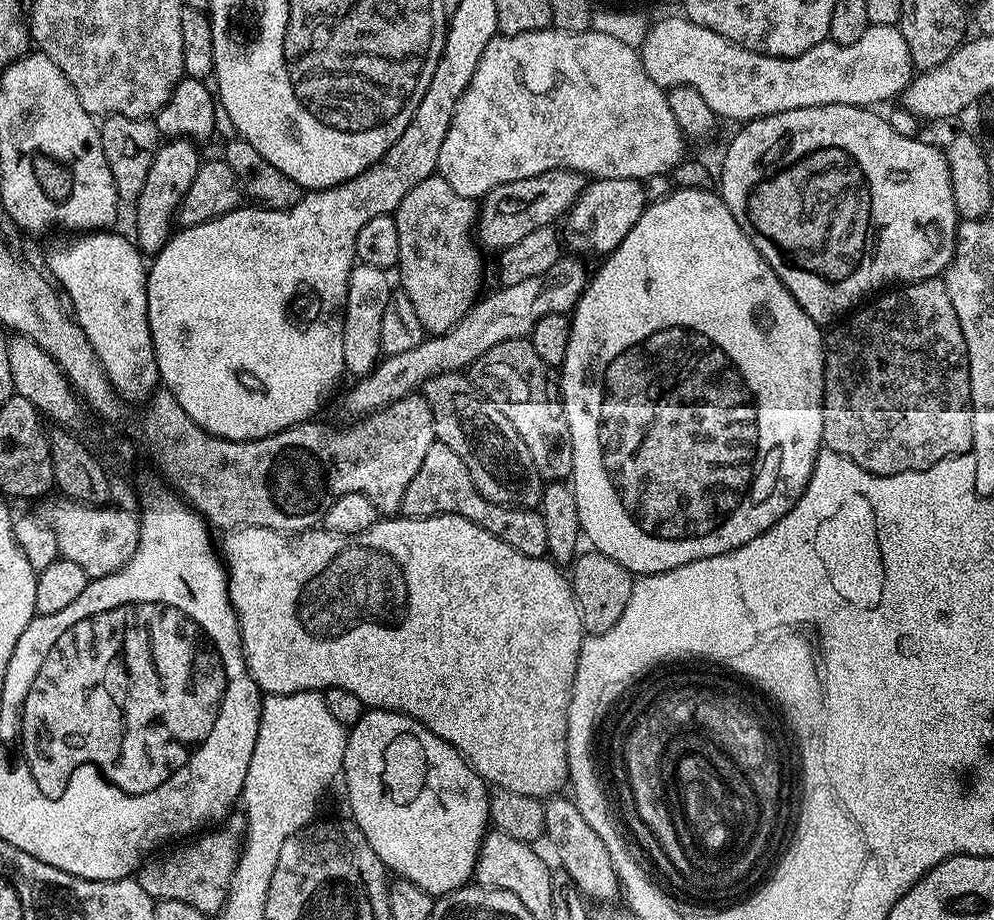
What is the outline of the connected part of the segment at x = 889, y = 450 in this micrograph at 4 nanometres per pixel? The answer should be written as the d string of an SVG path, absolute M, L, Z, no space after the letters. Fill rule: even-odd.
M943 279L914 280L905 283L903 286L893 287L880 295L875 297L877 300L873 304L865 303L859 310L853 311L847 317L847 320L849 319L848 324L844 324L845 322L837 323L831 329L833 332L827 333L824 342L823 447L827 451L837 452L846 458L850 458L850 462L862 466L863 472L872 473L875 476L893 476L903 472L926 470L951 456L962 456L971 453L972 443L974 442L974 414L972 413L966 338L962 334L958 314L954 314L954 302L950 302L950 294L946 290Z

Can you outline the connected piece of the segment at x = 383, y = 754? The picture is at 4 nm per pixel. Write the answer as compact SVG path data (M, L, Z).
M368 710L348 733L346 754L344 755L344 771L342 773L343 780L344 788L348 791L348 804L352 807L351 819L362 830L362 834L366 834L366 842L370 842L374 854L378 854L378 858L383 862L385 869L392 871L393 868L399 879L414 882L416 886L430 893L433 898L439 898L448 892L453 892L455 888L465 887L473 879L476 871L476 859L480 853L480 844L490 828L488 818L490 788L486 781L472 769L471 764L460 755L457 748L450 746L442 738L438 738L426 725L419 724L413 716L403 712Z

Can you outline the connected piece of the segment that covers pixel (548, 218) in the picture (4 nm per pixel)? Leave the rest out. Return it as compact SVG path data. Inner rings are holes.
M555 168L542 174L534 174L534 178L518 178L518 182L506 182L490 190L478 208L475 239L485 249L503 250L514 246L514 242L526 238L526 234L555 225L556 219L559 221L572 209L574 202L582 194L585 183L583 172Z

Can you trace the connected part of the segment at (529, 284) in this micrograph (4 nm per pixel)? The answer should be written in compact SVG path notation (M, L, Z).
M562 258L550 266L546 274L497 287L497 292L492 292L489 296L481 295L449 332L443 332L441 336L429 335L418 346L414 346L414 350L384 356L369 376L359 377L353 383L356 385L345 394L345 410L352 418L363 418L403 396L413 395L423 389L426 381L439 372L460 372L502 342L531 337L534 326L546 318L546 314L571 313L590 279L589 269L584 269L576 260L579 259Z

